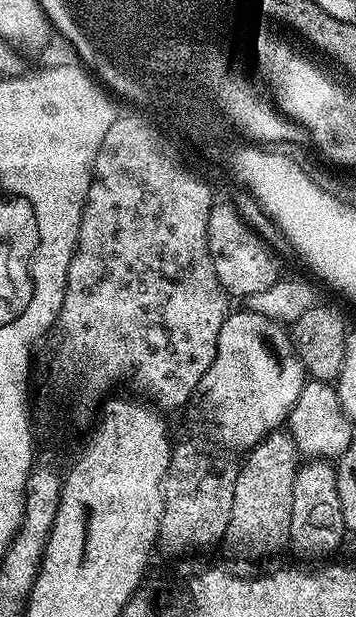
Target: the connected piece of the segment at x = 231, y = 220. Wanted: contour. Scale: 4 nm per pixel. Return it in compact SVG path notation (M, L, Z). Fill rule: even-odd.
M223 202L212 205L209 212L209 252L213 260L213 268L217 268L217 280L222 284L223 289L228 295L239 297L239 300L245 300L250 294L265 292L265 288L273 288L275 282L280 281L279 274L280 259L270 246L263 241L250 223L243 217L238 209L234 210L229 203Z

